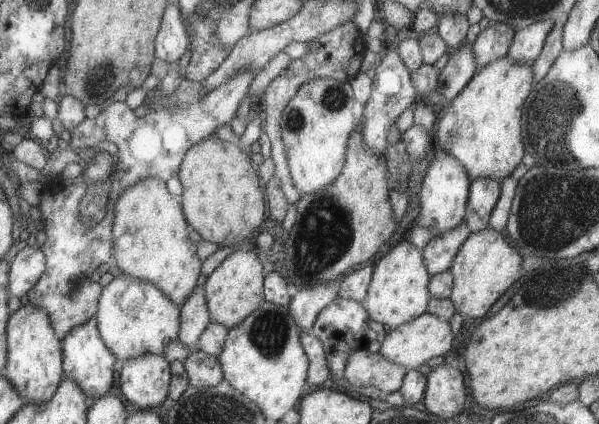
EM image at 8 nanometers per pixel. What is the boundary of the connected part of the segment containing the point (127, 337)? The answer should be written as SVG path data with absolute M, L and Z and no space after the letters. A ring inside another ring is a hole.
M127 273L116 276L102 288L95 316L101 338L117 357L118 365L143 354L161 355L169 362L184 361L191 354L179 338L180 306L152 282Z

